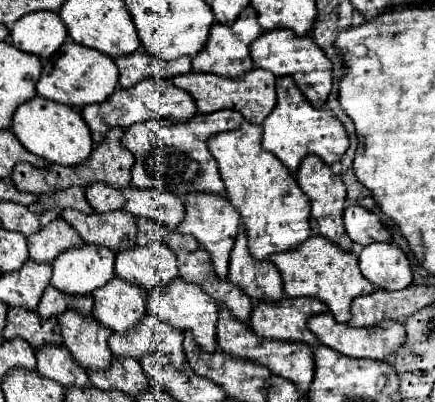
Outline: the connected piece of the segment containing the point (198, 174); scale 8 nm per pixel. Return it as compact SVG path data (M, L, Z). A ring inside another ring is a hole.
M222 109L210 115L198 113L188 123L162 123L154 119L128 127L122 137L122 145L136 157L130 185L136 189L166 189L180 199L186 199L190 193L222 195L224 185L218 173L218 165L208 151L208 139L222 131L238 129L242 119L244 117L238 111Z

